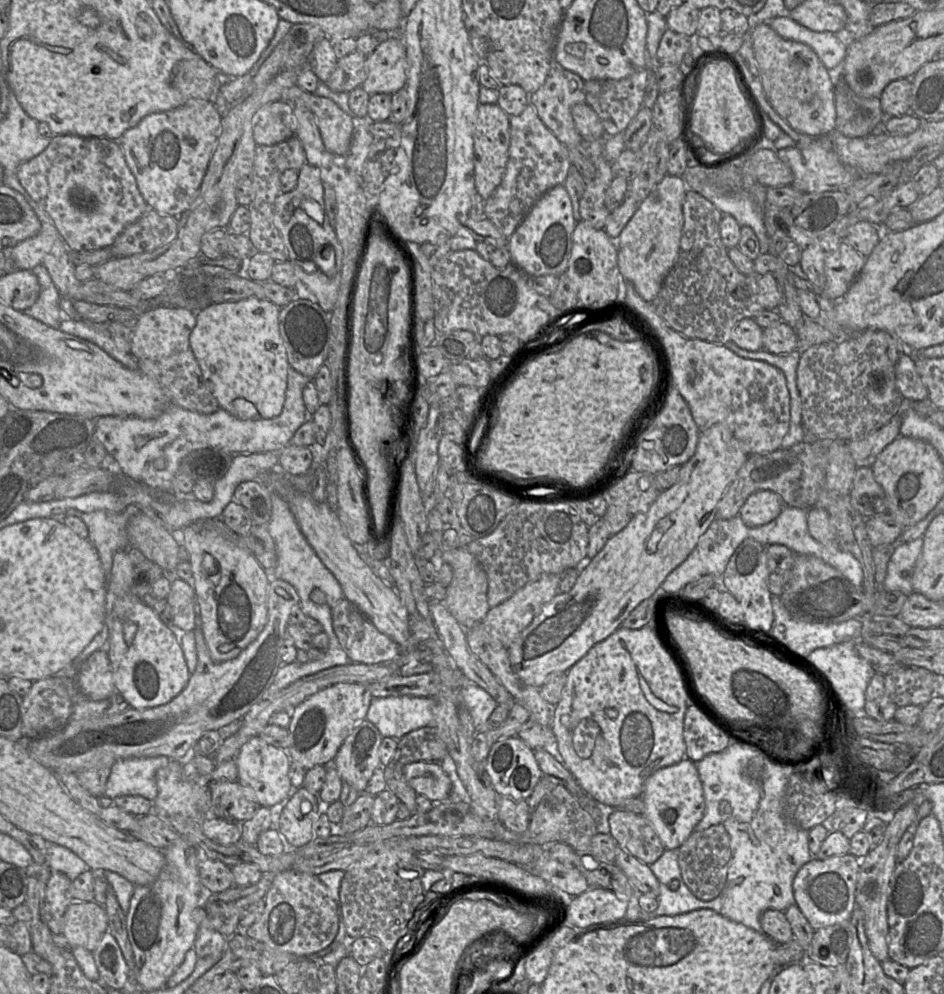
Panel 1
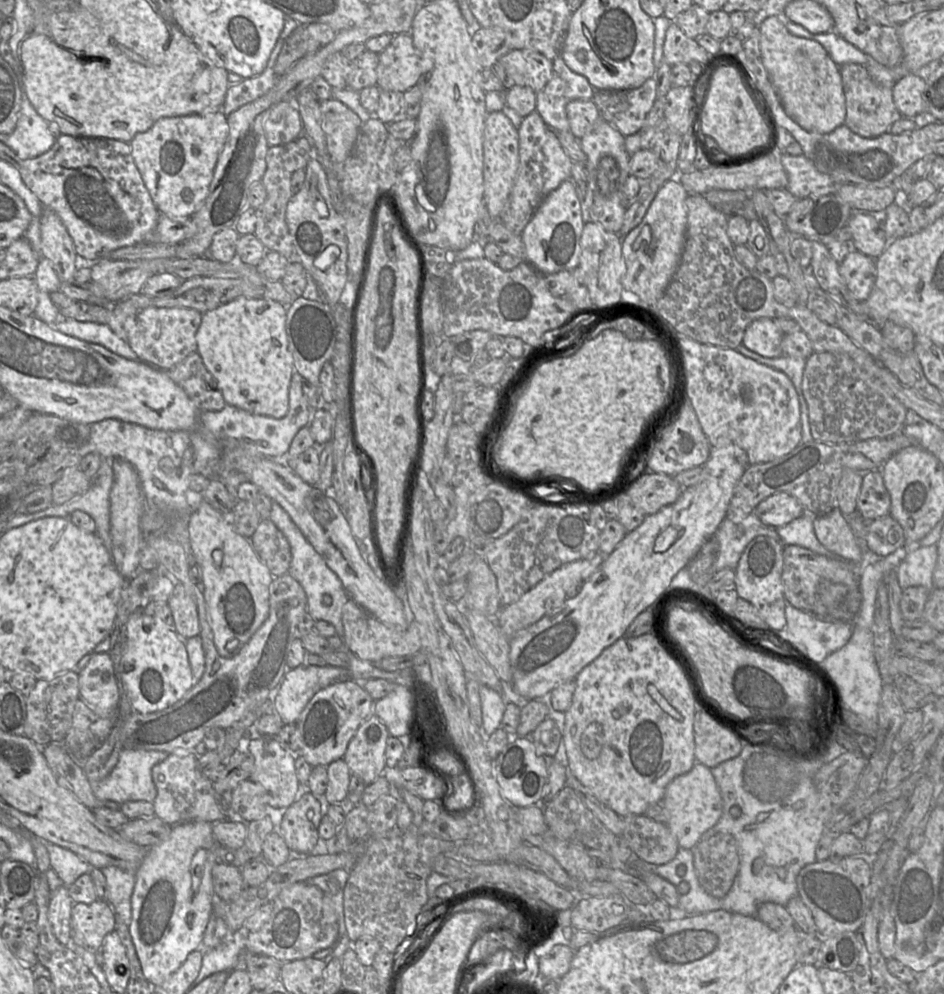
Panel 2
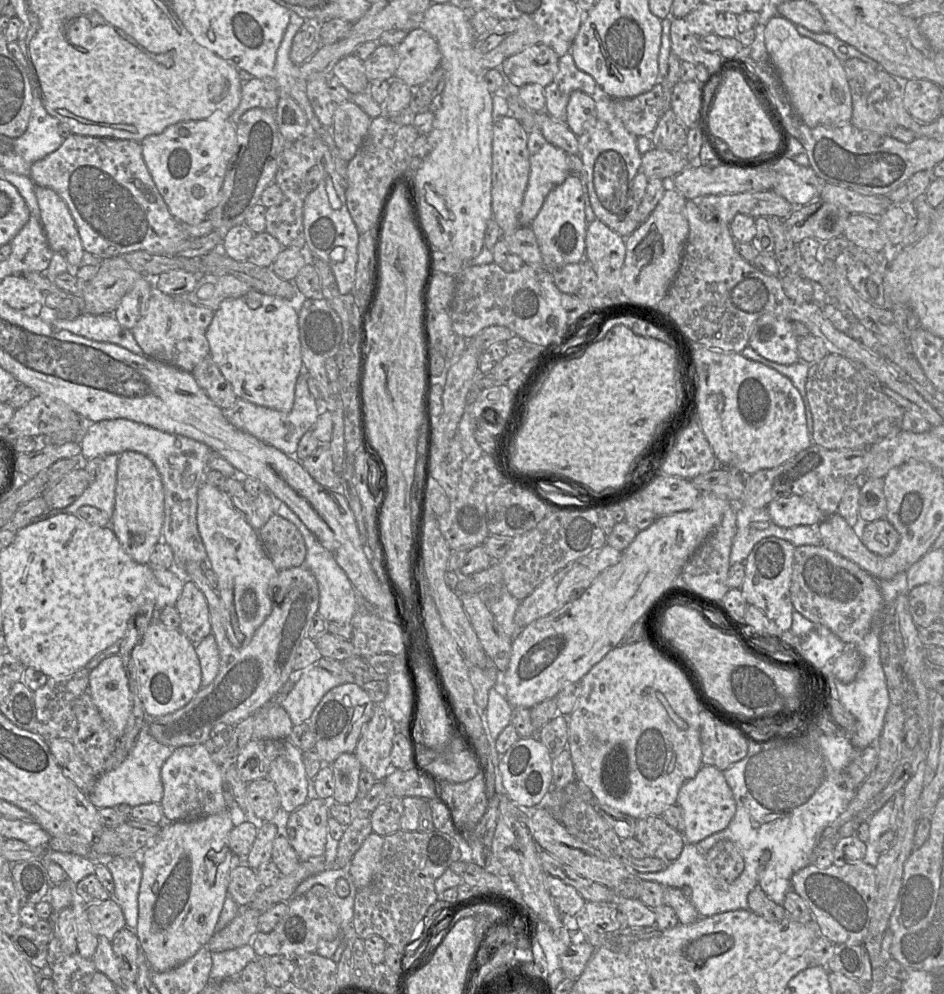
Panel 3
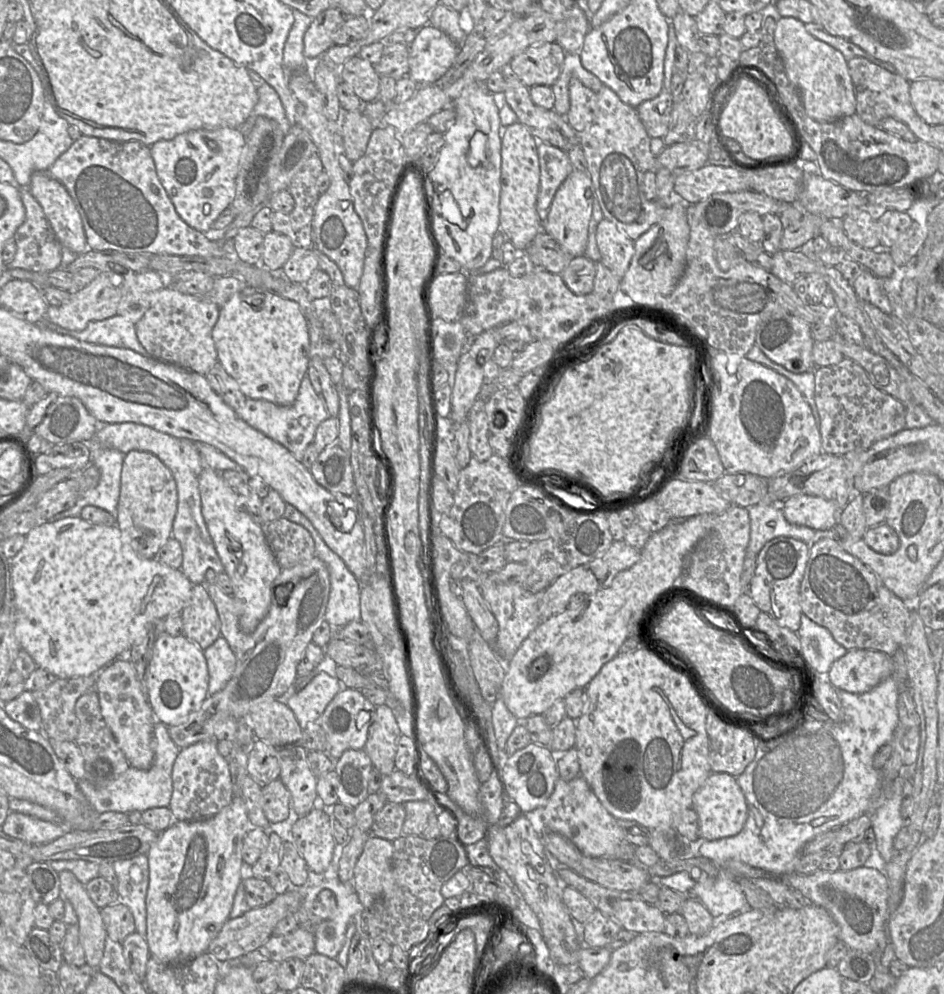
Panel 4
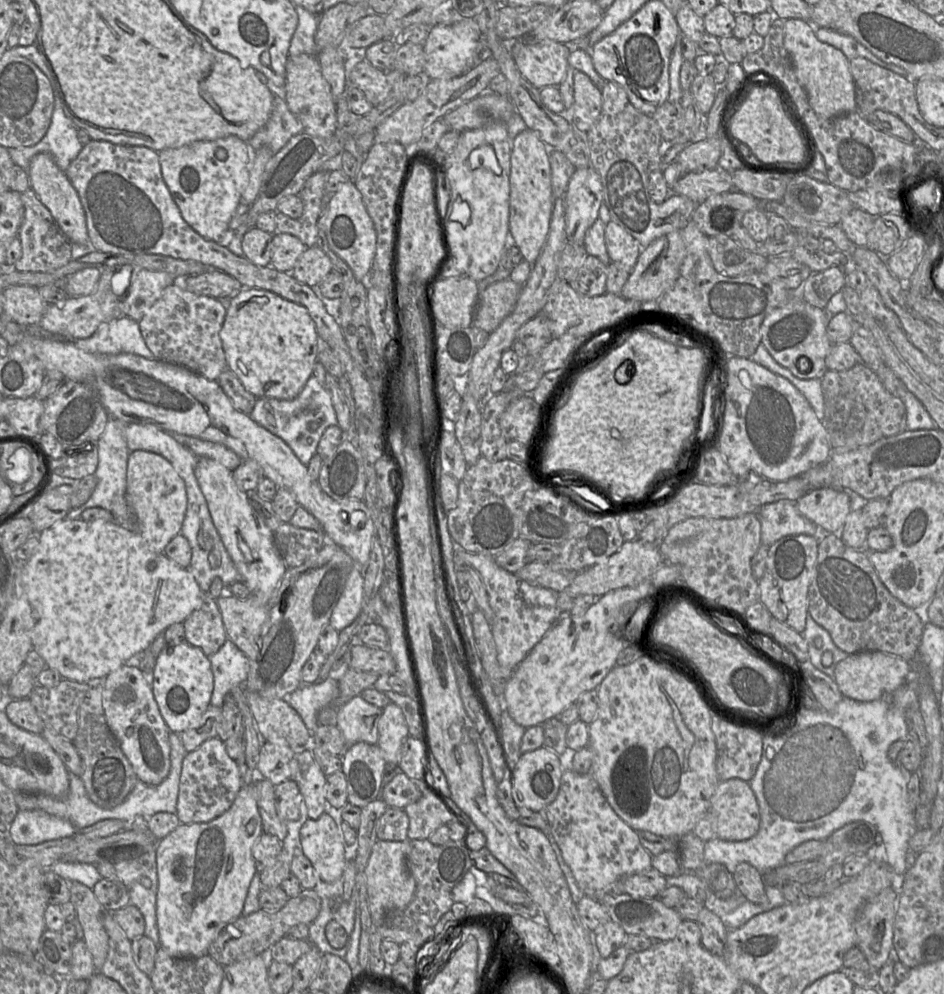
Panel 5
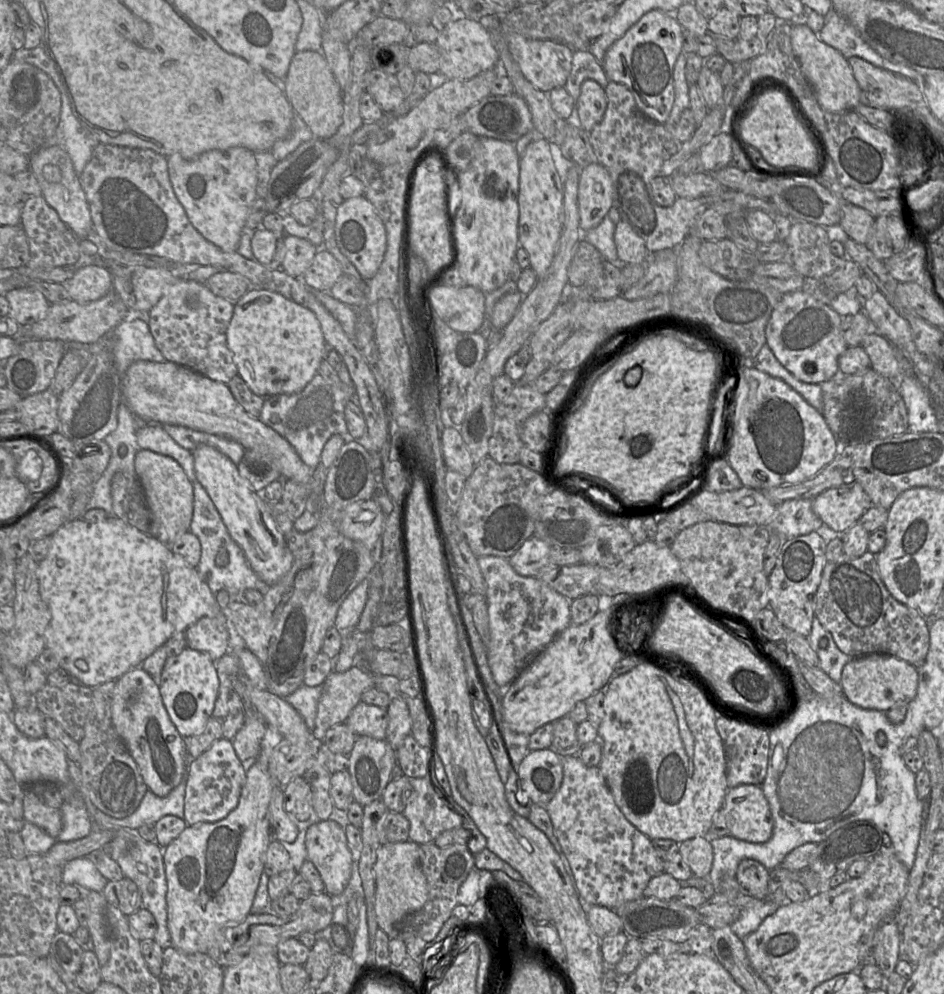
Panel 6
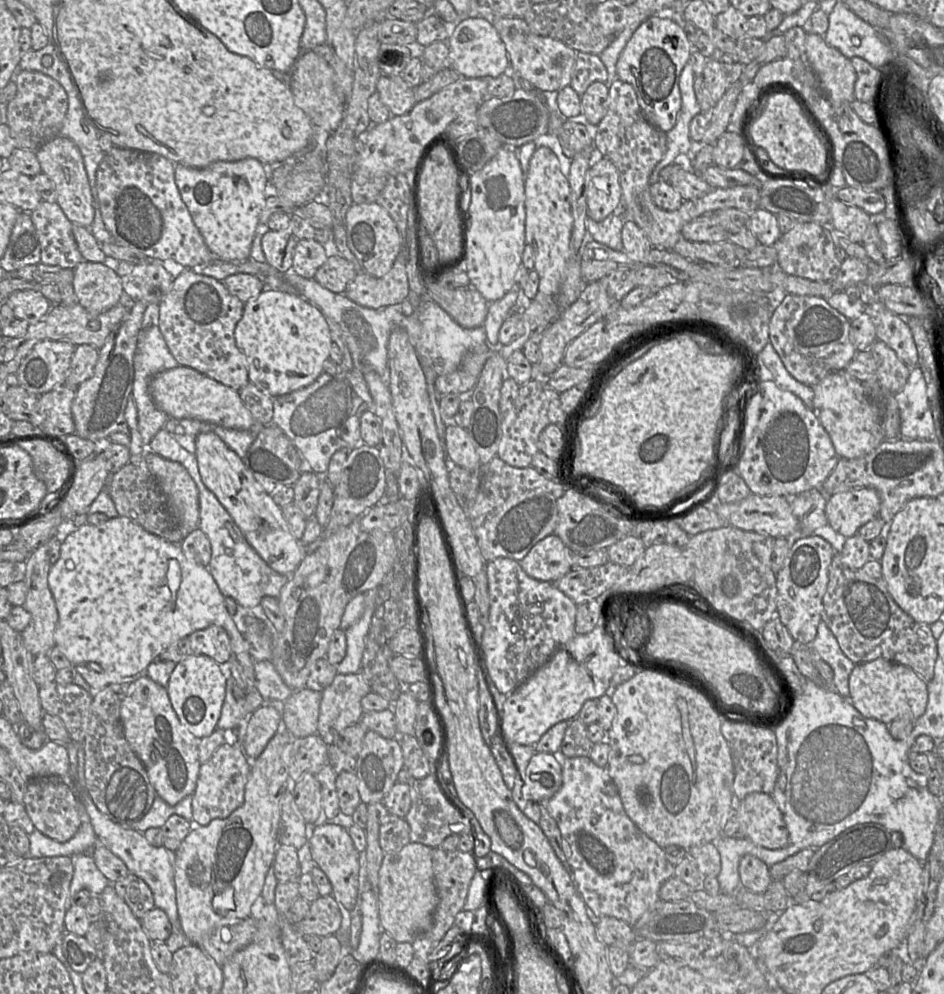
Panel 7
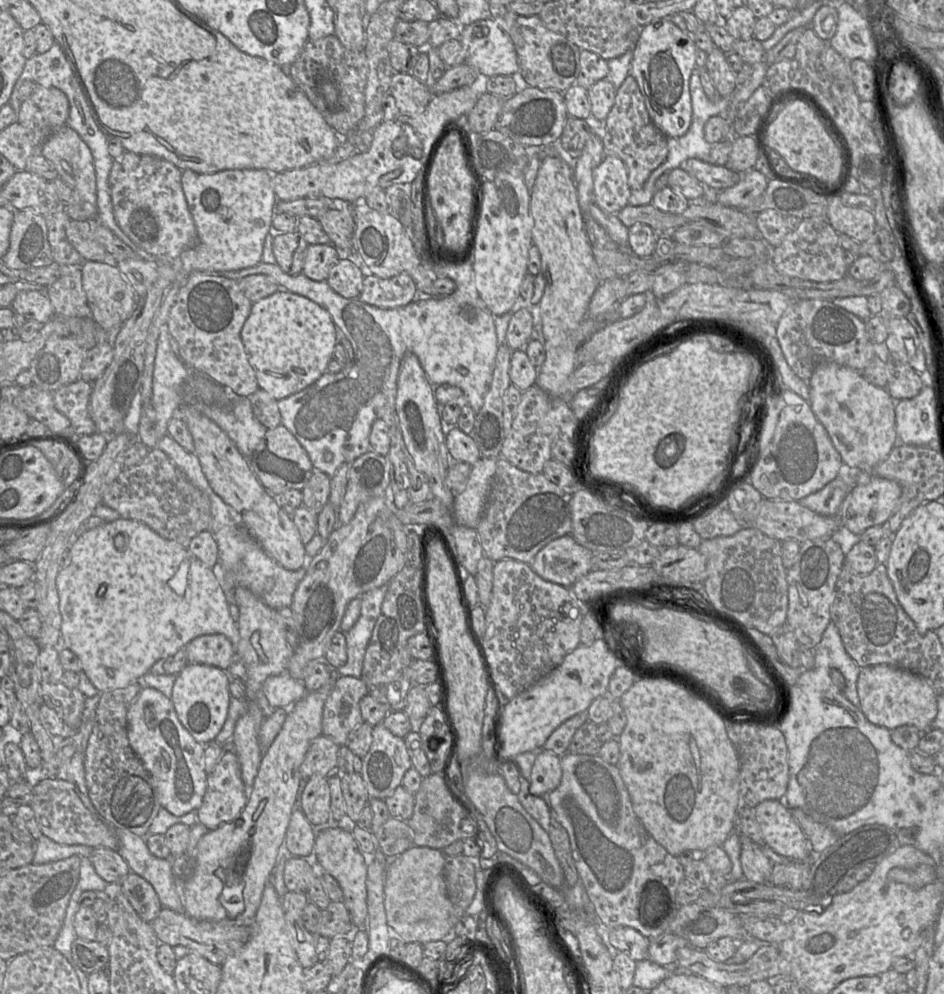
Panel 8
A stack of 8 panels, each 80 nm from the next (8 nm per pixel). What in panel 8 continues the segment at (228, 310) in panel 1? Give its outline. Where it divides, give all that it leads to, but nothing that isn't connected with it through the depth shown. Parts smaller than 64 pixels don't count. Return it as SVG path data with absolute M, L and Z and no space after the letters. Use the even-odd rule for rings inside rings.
M286 290L252 303L241 339L259 388L276 400L302 391L327 372L337 344L330 314L313 301Z

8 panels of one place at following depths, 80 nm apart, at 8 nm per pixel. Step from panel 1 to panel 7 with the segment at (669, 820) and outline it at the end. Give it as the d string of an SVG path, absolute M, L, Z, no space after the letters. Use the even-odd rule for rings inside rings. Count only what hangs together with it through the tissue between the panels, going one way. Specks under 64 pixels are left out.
M752 792L734 805L741 810L746 838L768 848L780 849L787 845L788 829L772 795Z

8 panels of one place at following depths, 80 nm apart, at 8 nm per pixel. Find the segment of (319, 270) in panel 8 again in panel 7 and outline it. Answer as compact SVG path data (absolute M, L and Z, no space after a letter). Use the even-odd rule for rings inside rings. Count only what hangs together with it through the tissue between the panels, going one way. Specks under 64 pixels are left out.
M299 240L294 249L292 270L303 278L314 279L317 270L327 259L328 256L323 245L314 240Z

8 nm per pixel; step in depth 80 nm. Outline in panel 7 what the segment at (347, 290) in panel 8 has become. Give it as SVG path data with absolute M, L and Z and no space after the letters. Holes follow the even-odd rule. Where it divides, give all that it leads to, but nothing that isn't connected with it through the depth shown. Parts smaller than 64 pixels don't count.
M329 256L317 270L314 280L333 293L344 295L347 285L357 275L349 261L341 256Z

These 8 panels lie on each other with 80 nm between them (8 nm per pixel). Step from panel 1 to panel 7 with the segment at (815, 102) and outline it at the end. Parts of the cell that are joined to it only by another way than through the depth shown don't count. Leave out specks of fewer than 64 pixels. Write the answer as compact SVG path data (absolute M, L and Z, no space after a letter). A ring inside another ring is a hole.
M811 31L805 38L807 59L819 82L835 103L850 103L855 99L856 72L849 58L826 43L823 36Z

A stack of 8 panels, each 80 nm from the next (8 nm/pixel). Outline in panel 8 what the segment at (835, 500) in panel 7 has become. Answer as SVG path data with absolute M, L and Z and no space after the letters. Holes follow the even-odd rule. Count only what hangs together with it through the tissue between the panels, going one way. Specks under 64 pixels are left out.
M872 476L869 482L858 484L844 499L838 511L842 526L854 534L861 535L872 526L883 525L895 513L902 495L901 486L893 481Z

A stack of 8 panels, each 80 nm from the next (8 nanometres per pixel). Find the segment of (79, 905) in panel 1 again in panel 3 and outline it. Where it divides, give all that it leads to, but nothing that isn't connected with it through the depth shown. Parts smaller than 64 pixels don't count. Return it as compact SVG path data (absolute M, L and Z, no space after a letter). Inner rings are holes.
M111 899L87 905L87 916L93 932L98 937L113 937L126 927L121 907Z

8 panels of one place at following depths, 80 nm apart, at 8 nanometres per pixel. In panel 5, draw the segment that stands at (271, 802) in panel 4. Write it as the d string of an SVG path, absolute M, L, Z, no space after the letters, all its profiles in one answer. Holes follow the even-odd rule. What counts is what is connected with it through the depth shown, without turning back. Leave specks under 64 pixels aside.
M286 780L274 788L276 808L283 822L293 821L301 816L307 816L307 808L298 785L293 780Z

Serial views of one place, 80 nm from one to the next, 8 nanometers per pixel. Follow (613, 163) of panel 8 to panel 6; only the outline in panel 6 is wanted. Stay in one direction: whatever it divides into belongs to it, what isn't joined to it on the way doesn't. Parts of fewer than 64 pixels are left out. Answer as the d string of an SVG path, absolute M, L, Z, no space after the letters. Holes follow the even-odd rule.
M596 161L581 168L577 204L582 232L596 227L613 205L610 174Z

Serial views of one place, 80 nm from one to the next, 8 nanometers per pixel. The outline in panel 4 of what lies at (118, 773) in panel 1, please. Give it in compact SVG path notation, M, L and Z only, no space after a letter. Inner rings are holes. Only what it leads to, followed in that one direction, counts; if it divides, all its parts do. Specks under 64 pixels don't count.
M155 721L154 736L154 762L147 770L140 770L130 766L116 780L106 787L95 787L87 780L76 780L81 792L86 797L93 811L99 815L108 811L128 813L136 810L143 812L154 807L168 807L170 804L173 784L172 767L180 748L172 741L168 726Z

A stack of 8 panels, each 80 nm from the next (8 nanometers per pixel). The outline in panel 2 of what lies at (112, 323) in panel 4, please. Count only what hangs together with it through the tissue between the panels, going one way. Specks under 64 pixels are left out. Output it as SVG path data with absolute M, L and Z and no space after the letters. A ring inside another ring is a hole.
M61 317L54 327L64 334L75 338L99 344L111 352L128 360L139 360L128 342L119 338L108 324L83 322L71 318Z

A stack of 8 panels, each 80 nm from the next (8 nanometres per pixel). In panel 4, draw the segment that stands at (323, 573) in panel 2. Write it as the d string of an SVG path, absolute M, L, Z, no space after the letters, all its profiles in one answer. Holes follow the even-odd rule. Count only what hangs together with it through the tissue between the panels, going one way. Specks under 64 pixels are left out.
M287 503L283 517L291 522L303 526L310 532L315 544L315 556L322 560L328 568L331 590L325 613L325 620L329 622L334 629L338 629L352 621L361 621L361 582L352 574L352 572L348 569L344 561L326 545L326 543L323 541L320 534L315 529L310 520L296 507Z

